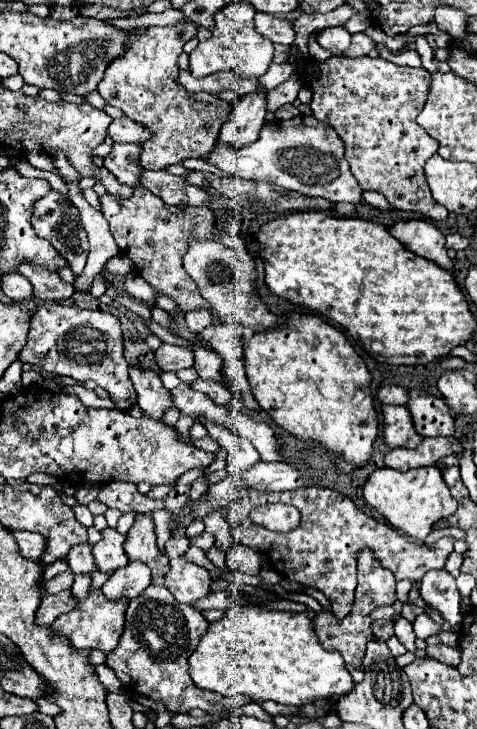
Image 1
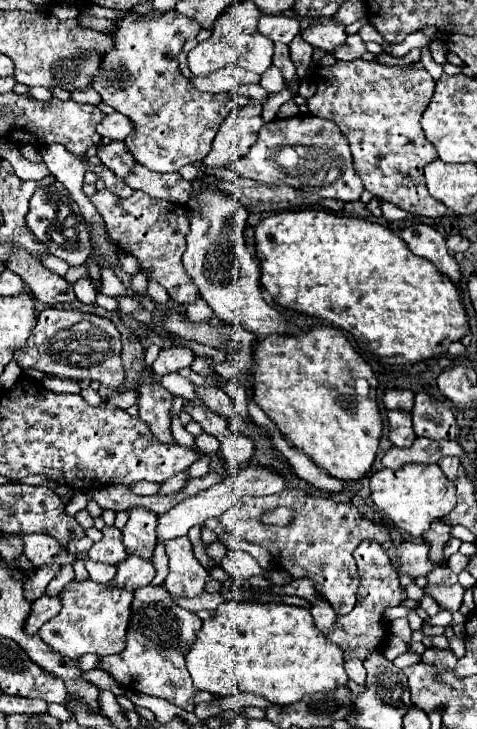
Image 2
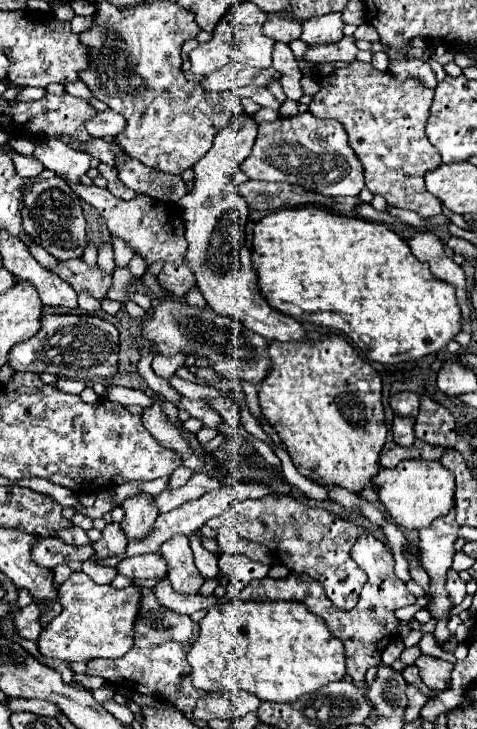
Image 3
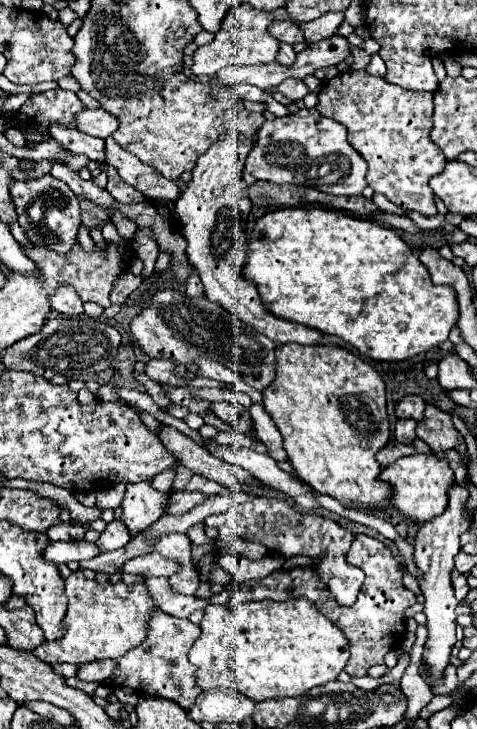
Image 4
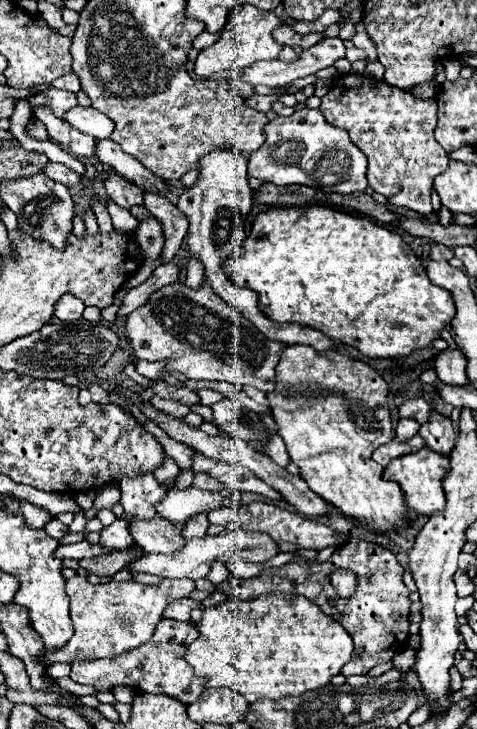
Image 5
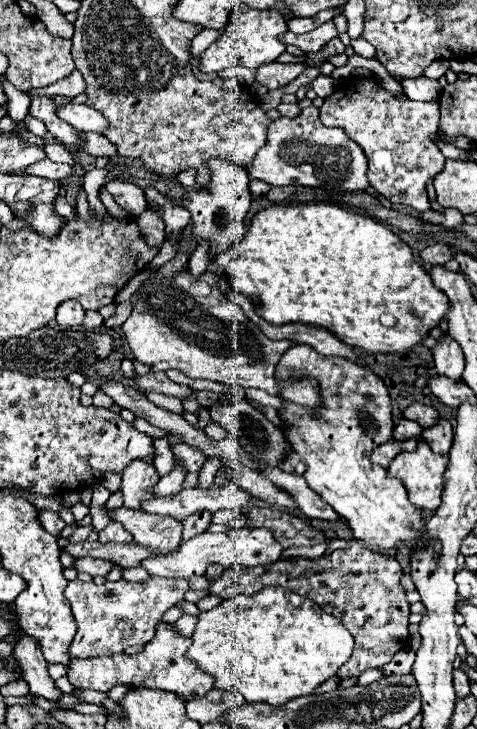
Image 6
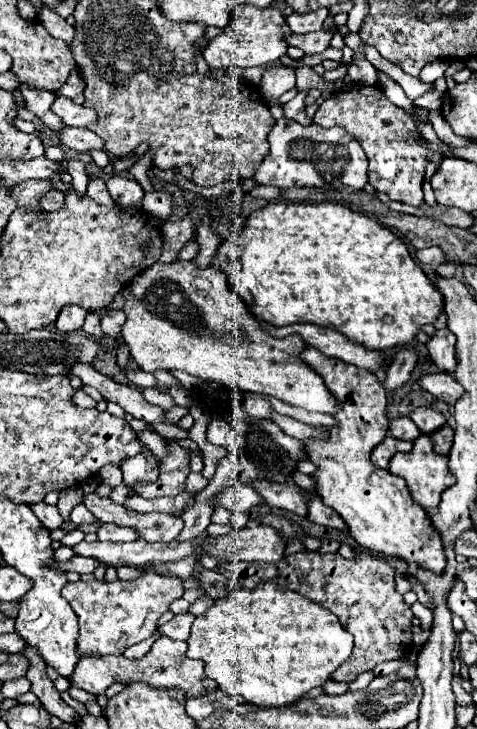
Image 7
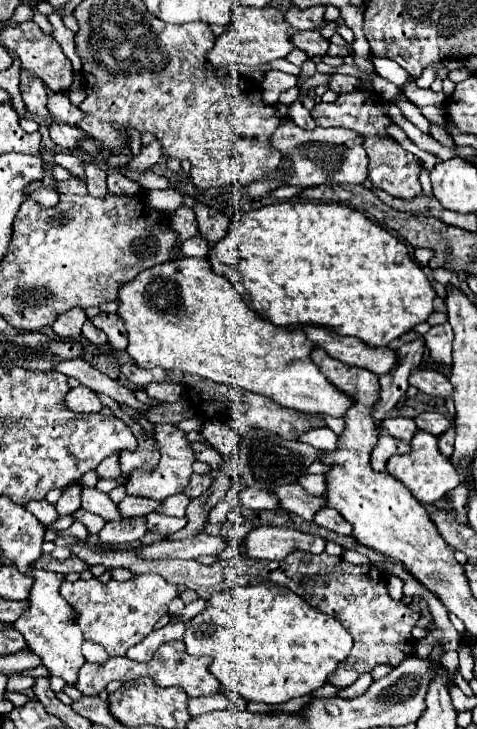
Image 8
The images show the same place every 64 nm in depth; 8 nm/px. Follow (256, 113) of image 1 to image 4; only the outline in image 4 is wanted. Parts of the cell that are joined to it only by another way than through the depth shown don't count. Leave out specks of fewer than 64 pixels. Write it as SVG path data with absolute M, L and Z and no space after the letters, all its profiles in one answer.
M226 132L216 144L208 148L206 154L198 158L192 170L192 182L174 204L176 214L182 222L182 234L188 240L188 260L192 268L198 270L206 298L214 304L220 304L224 310L232 312L246 324L254 326L256 332L268 336L276 344L320 344L318 330L270 314L258 296L256 284L242 276L242 268L246 264L246 220L252 208L246 184L242 182L242 172L250 150L252 138L236 132Z

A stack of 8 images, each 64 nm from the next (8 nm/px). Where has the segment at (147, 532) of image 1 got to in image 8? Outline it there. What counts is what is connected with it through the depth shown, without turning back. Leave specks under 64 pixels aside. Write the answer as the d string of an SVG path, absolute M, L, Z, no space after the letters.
M140 440L138 448L134 452L124 450L120 454L120 466L122 466L122 474L128 478L134 470L142 470L142 472L152 472L152 468L156 468L160 460L160 452L158 448L150 442L150 440Z

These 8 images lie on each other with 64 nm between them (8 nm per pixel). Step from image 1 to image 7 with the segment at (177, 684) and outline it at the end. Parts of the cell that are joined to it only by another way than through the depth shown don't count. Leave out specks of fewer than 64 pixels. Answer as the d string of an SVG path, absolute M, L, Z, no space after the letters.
M160 636L150 652L140 658L140 660L130 660L126 656L100 656L100 658L80 658L80 662L76 664L72 676L70 676L70 684L76 688L82 688L86 692L92 694L104 694L104 690L108 686L112 686L114 682L120 684L134 684L134 682L146 682L154 688L178 688L184 690L186 698L198 698L204 694L214 692L218 686L214 680L210 680L204 672L204 662L200 660L192 660L186 656L186 642L182 640L172 640L168 636Z

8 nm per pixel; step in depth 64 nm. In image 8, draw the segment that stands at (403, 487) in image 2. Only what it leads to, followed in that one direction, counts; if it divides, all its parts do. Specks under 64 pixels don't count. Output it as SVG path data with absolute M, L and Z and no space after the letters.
M418 430L416 436L412 438L410 446L412 446L412 450L408 454L396 454L396 456L392 456L388 460L388 464L386 464L386 470L394 478L398 478L406 488L410 488L410 492L414 494L414 498L418 502L422 502L422 504L434 504L434 502L442 500L448 490L452 490L452 488L456 488L456 484L460 484L458 472L452 466L450 458L446 458L444 454L440 454L436 436Z

